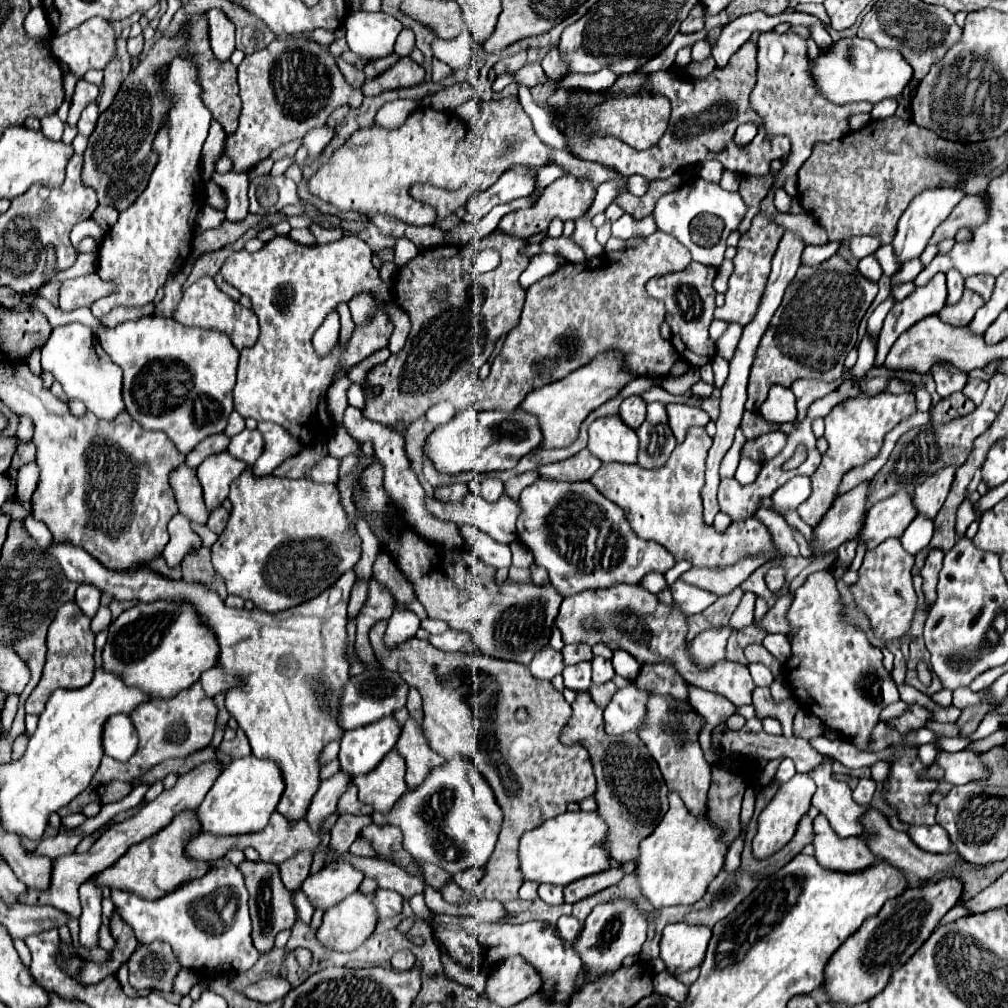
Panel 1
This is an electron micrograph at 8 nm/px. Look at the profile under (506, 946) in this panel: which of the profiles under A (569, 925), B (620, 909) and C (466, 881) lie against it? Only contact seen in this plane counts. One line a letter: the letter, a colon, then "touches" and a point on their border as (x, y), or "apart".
A: touches (561, 936)
B: touches (579, 955)
C: apart

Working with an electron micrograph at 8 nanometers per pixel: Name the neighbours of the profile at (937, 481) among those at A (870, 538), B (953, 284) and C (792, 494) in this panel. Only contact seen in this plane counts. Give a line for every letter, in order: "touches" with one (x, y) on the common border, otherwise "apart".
A: touches (913, 504)
B: apart
C: apart

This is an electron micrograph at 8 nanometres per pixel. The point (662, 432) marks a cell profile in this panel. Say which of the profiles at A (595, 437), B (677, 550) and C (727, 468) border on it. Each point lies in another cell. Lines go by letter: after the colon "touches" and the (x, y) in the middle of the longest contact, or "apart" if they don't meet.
A: touches (638, 447)
B: touches (658, 466)
C: apart

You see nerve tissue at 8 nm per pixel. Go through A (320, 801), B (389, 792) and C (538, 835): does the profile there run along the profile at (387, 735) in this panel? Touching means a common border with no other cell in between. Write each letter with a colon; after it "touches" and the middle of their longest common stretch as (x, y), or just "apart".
A: touches (346, 772)
B: touches (375, 766)
C: apart

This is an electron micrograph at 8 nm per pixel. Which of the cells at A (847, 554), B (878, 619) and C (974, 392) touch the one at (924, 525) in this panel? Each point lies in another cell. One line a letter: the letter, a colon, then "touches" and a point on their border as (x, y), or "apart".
A: apart
B: touches (904, 548)
C: apart

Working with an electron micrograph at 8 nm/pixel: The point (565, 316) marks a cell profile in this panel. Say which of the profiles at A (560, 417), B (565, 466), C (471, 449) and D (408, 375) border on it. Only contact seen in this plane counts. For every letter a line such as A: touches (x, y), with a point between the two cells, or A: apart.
A: touches (579, 368)
B: apart
C: touches (489, 410)
D: touches (520, 314)

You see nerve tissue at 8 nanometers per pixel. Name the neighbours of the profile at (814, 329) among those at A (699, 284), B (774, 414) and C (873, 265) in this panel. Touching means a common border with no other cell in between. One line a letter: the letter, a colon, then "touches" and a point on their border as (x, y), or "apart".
A: apart
B: touches (768, 391)
C: touches (864, 275)

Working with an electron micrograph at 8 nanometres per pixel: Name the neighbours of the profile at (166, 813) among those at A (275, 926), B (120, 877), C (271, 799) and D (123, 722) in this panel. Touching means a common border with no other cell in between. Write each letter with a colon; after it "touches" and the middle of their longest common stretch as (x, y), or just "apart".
A: apart
B: touches (143, 840)
C: touches (209, 790)
D: apart

